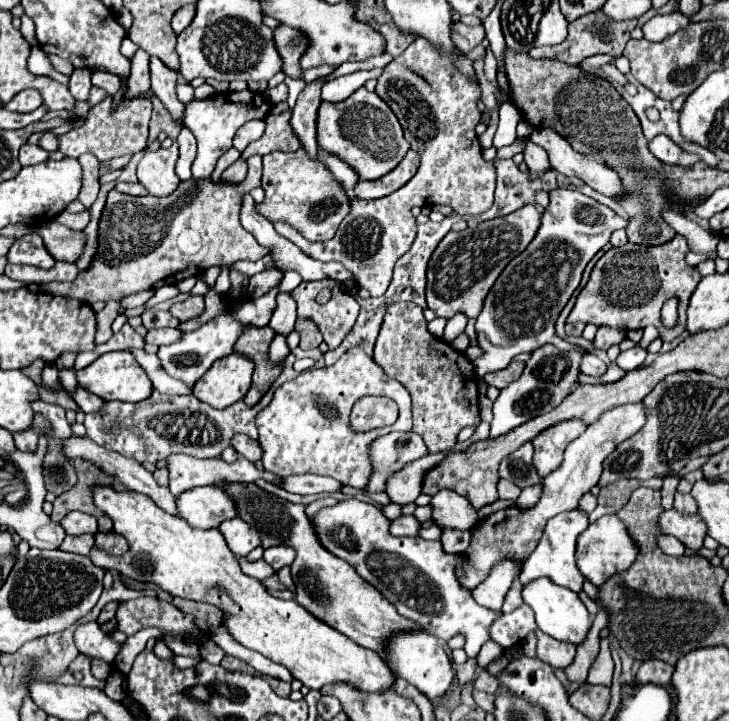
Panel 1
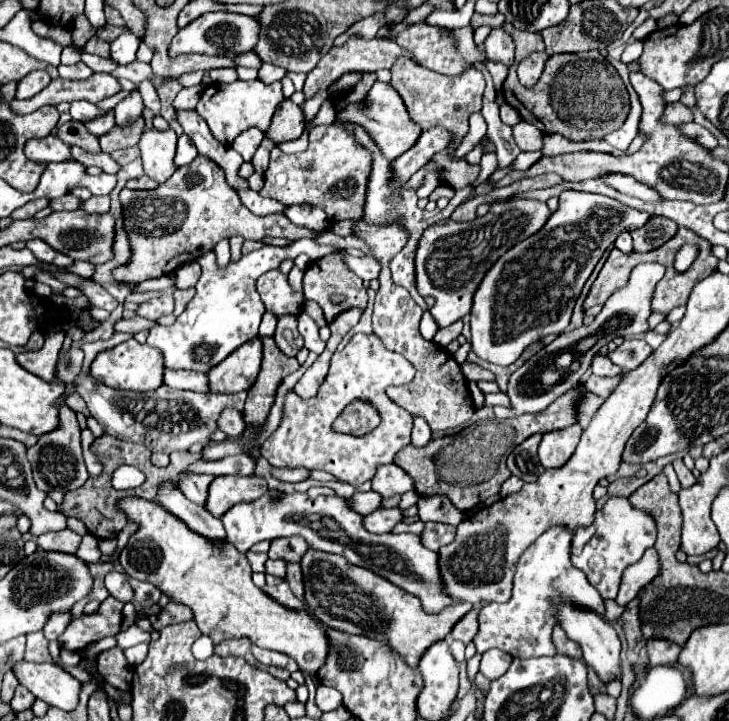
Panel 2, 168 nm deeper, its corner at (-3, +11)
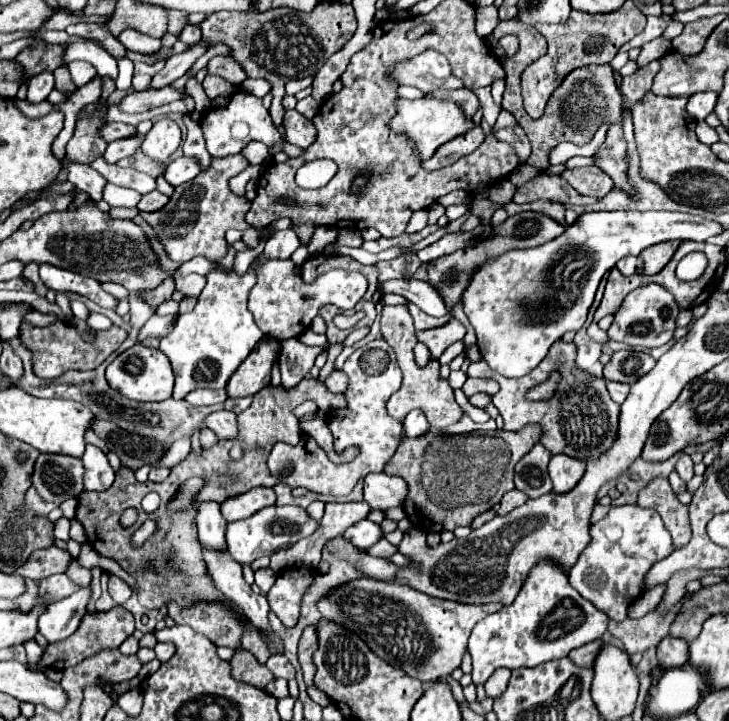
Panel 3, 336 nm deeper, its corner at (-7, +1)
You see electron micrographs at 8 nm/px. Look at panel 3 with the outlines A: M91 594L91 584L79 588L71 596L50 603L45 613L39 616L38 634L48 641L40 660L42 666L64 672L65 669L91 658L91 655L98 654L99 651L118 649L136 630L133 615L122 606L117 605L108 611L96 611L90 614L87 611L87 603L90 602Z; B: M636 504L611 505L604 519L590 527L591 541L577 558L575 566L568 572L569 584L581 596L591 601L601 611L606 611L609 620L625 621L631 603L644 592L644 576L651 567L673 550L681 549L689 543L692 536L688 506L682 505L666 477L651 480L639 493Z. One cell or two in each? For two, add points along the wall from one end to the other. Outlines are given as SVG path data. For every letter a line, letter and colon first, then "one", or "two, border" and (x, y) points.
A: two, border (88, 612), (70, 635), (63, 640), (48, 643)
B: two, border (636, 504), (652, 508), (658, 514), (671, 537), (674, 549)

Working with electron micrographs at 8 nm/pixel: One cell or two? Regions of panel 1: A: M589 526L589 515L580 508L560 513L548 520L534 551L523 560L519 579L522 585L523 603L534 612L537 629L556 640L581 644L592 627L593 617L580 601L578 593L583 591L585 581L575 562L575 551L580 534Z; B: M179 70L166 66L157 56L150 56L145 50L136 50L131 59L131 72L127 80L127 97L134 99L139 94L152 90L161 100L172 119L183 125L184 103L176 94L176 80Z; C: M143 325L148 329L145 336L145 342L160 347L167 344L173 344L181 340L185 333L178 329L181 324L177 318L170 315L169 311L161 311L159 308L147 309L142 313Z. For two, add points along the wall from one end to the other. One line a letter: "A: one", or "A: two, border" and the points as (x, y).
A: two, border (523, 583), (540, 576), (546, 576), (553, 582), (569, 587), (577, 593)
B: two, border (150, 56), (148, 60), (148, 74), (150, 76), (149, 86), (151, 88)
C: two, border (176, 327), (165, 326), (148, 330)

